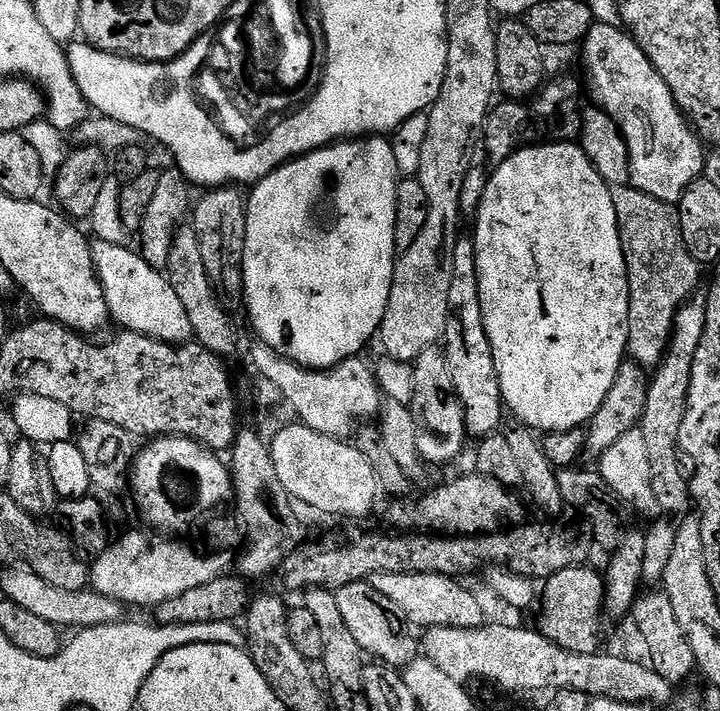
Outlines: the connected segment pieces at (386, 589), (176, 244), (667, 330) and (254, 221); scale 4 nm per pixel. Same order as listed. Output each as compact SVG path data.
M381 572L374 583L379 592L389 596L408 615L413 625L451 624L460 628L479 628L485 623L484 608L472 592L463 588L459 579L425 572Z
M181 223L174 234L174 242L170 246L170 258L166 269L168 281L174 286L174 294L182 306L186 306L186 314L190 314L190 326L195 343L211 350L215 356L229 358L236 352L236 328L232 325L233 313L224 308L215 285L206 274L205 263L202 262L201 247L198 246L197 235L191 223Z
M631 186L612 188L614 210L618 214L618 226L622 238L622 254L626 258L626 270L630 282L630 318L628 319L627 355L646 370L657 367L664 359L664 353L671 342L675 315L683 304L697 291L696 283L700 280L701 265L686 250L686 242L680 229L680 214L673 205L662 202L650 194Z
M372 134L367 138L344 138L331 143L327 147L316 148L295 159L283 163L274 169L267 177L251 189L252 197L246 200L245 248L242 255L244 273L243 303L252 319L252 326L263 343L277 350L283 350L295 364L302 368L327 370L335 368L344 360L350 360L361 355L360 352L368 344L368 339L375 337L380 330L380 323L386 314L386 306L390 302L392 279L398 259L396 247L396 199L398 186L402 179L400 160L392 149L388 138Z

